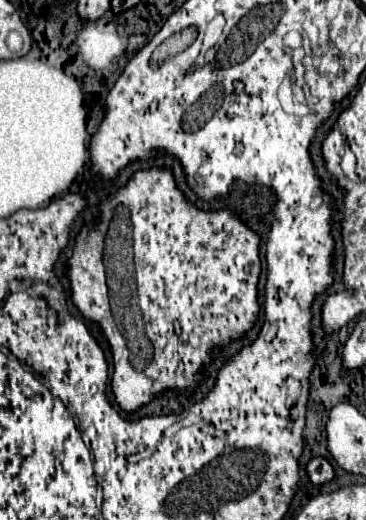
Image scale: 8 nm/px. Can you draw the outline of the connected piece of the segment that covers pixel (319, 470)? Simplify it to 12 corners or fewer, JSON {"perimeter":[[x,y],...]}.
{"perimeter":[[326,458],[308,464],[314,484],[326,484],[334,478],[334,468]]}

